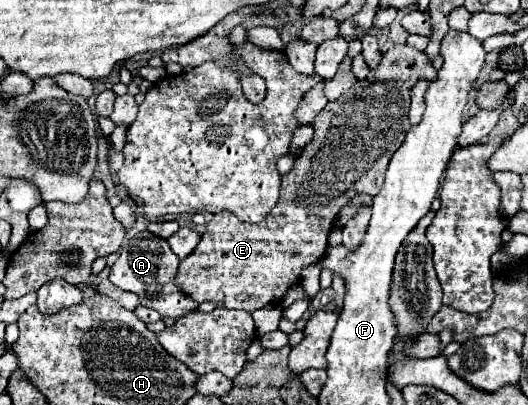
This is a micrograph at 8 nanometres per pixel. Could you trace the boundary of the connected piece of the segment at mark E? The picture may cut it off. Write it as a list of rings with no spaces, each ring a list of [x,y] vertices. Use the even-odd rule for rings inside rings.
[[[407,44],[393,46],[387,54],[383,54],[377,70],[369,72],[367,80],[359,80],[353,90],[345,92],[339,100],[329,102],[315,118],[315,138],[301,156],[295,160],[295,168],[283,178],[281,182],[281,198],[277,206],[271,210],[271,214],[257,222],[239,222],[233,214],[213,216],[213,220],[207,224],[207,232],[201,236],[201,242],[197,244],[195,252],[189,254],[185,260],[181,260],[175,286],[181,288],[183,294],[193,298],[195,302],[215,302],[223,308],[237,308],[253,312],[257,308],[275,306],[281,302],[285,292],[299,282],[299,274],[305,266],[315,264],[323,258],[327,250],[327,236],[333,228],[335,216],[339,210],[357,194],[369,194],[377,196],[387,164],[391,156],[397,152],[397,146],[405,140],[405,134],[409,130],[409,96],[411,88],[415,86],[417,78],[433,78],[435,70],[427,58],[425,52],[419,52]]]

